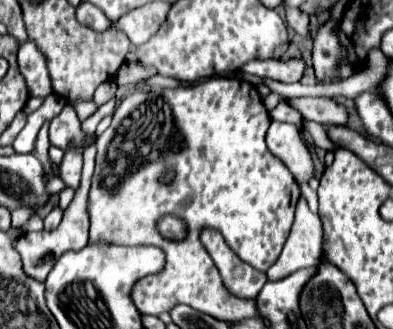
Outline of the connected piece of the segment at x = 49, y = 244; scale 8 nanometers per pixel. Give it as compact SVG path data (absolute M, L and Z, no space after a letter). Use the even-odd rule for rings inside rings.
M88 146L86 152L84 152L84 170L82 170L82 180L80 180L80 186L74 194L74 200L70 202L70 206L64 210L64 218L60 222L60 226L52 232L26 232L22 234L18 240L16 240L16 250L20 252L22 256L22 262L24 262L24 272L40 282L46 280L48 272L52 270L52 266L56 264L56 260L66 252L66 250L80 250L88 244L88 224L90 224L90 218L88 218L88 192L90 192L90 180L92 180L92 174L94 174L94 156L96 156L96 146Z

